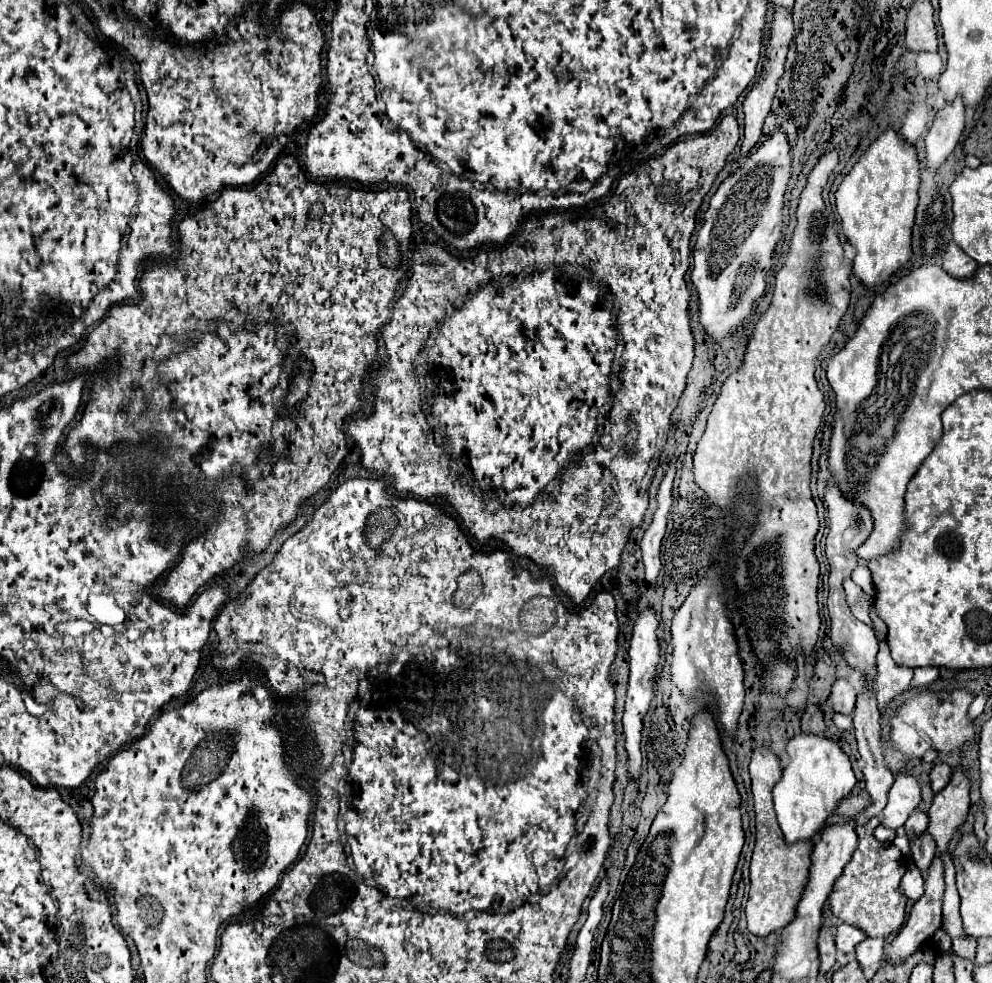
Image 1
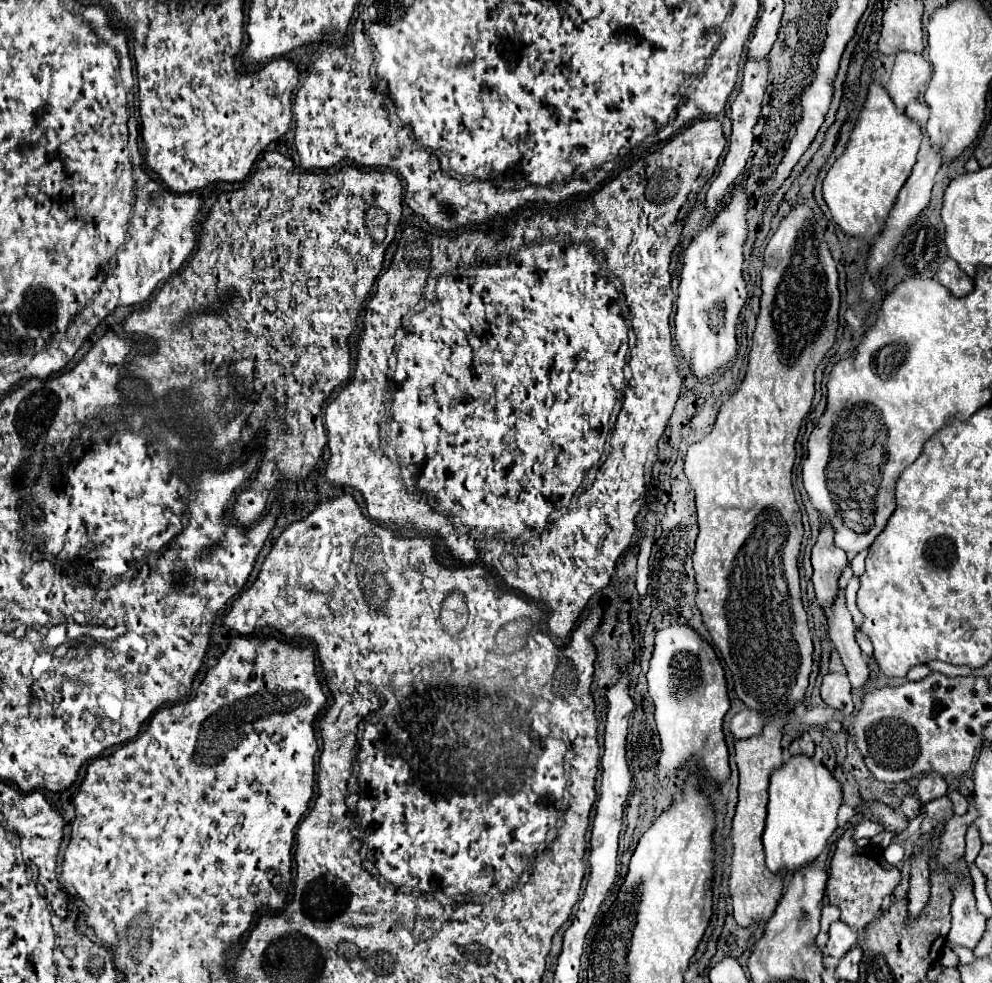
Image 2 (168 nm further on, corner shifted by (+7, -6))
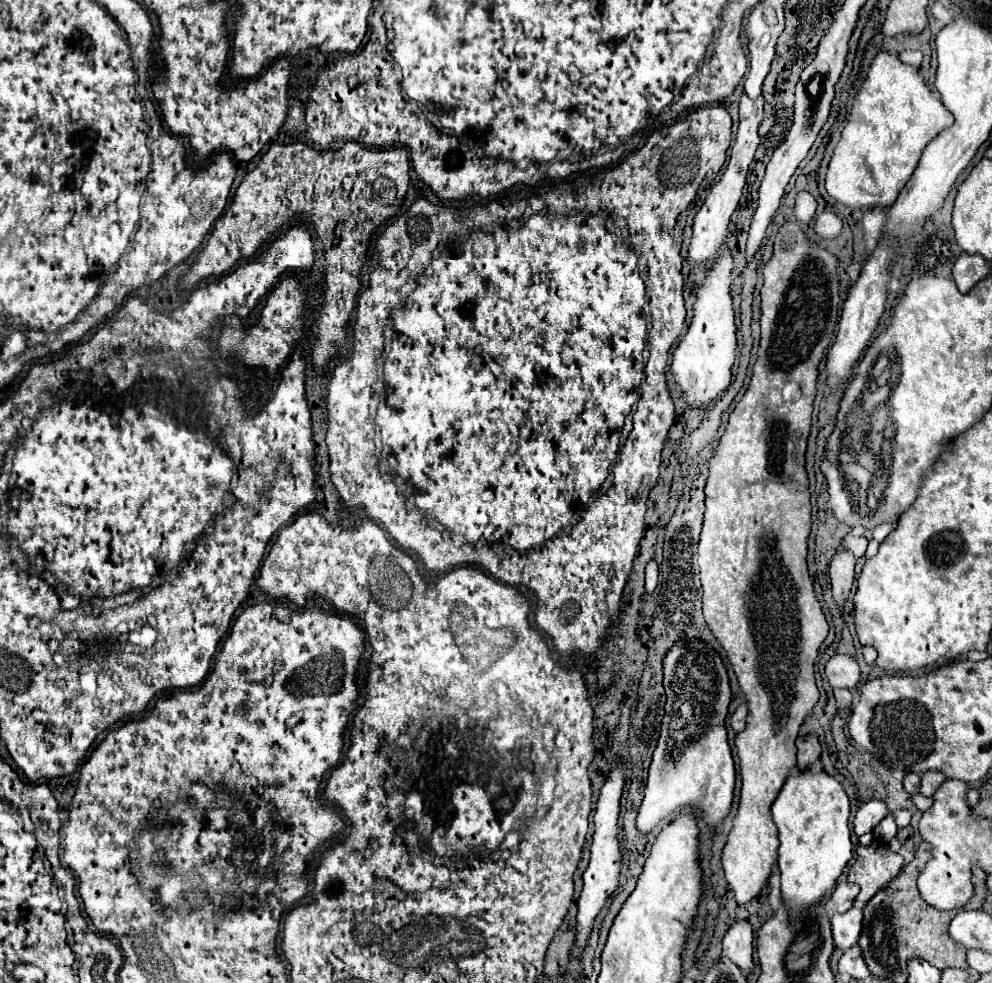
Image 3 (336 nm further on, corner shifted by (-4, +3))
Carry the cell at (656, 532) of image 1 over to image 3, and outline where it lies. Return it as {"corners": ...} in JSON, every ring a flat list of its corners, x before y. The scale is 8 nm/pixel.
{"corners":[[650,560,646,566,646,594,652,594,656,584,658,584,658,564]]}

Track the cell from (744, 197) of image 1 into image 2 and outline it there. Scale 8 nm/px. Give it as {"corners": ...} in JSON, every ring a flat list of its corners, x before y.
{"corners":[[739,185,731,193,731,201,715,215,715,219,703,231,699,231,699,235,693,237,683,257,675,315,675,349,691,367,697,379,707,377,721,367,727,367,737,351,735,327,739,321,739,313,747,301,747,287,743,279,743,253,749,235,749,203,751,193,747,191,747,187]]}

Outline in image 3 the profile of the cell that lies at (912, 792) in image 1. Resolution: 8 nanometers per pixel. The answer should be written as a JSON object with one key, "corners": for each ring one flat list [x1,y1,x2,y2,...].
{"corners":[[868,800,858,808,858,814,854,818,854,832,856,836,862,836,866,832,872,832,870,826,876,826,886,812,886,804,882,800]]}

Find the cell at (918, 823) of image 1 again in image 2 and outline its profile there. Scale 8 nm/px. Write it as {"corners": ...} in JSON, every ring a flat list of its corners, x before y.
{"corners":[[907,795,905,799,903,799,903,803,901,803,901,813,907,817,907,819,915,819,917,815,919,815,919,803,917,803,917,799,913,797,913,795]]}

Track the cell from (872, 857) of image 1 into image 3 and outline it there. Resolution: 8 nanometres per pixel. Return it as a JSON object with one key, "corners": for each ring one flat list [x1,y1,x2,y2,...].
{"corners":[[872,842,868,848,858,846,858,858,848,870,848,882,854,882,860,886,858,902,866,904,884,884,888,884,904,864,902,856,888,850,886,844]]}

